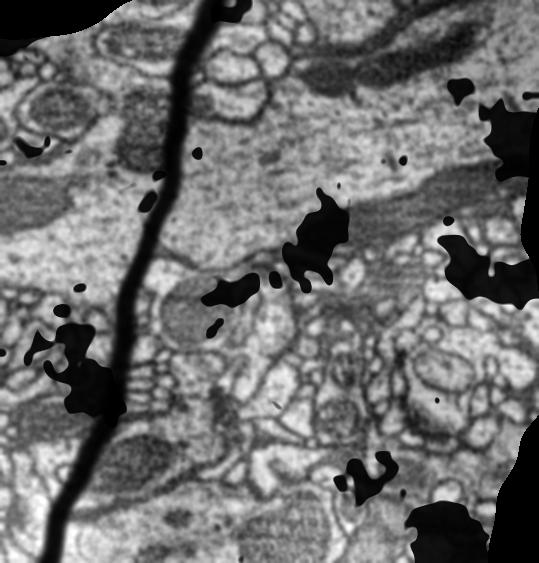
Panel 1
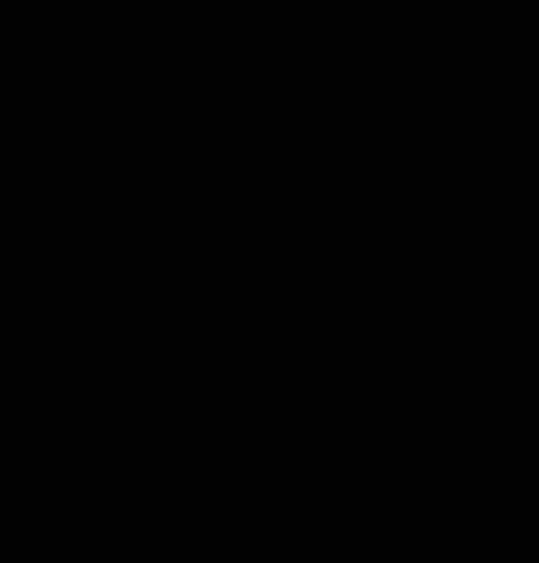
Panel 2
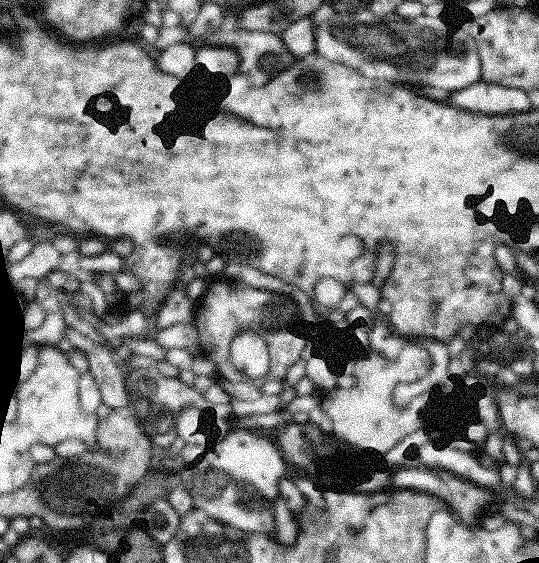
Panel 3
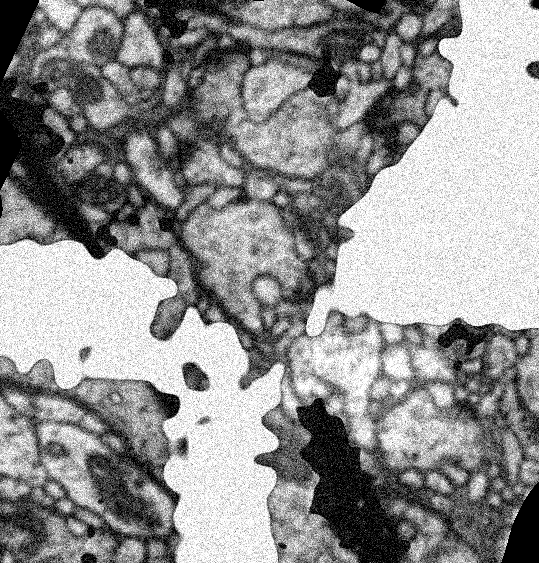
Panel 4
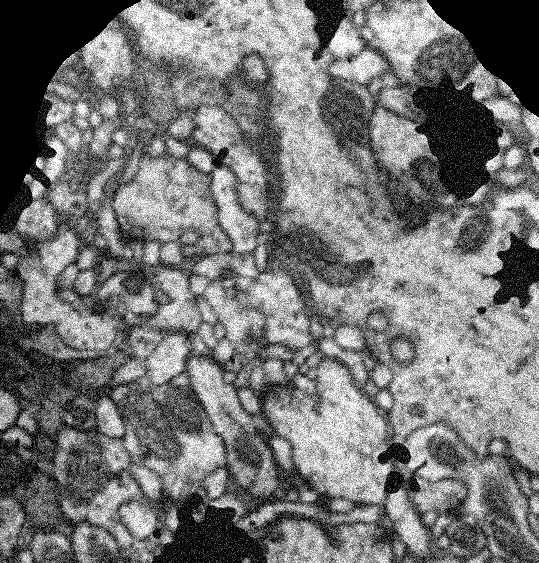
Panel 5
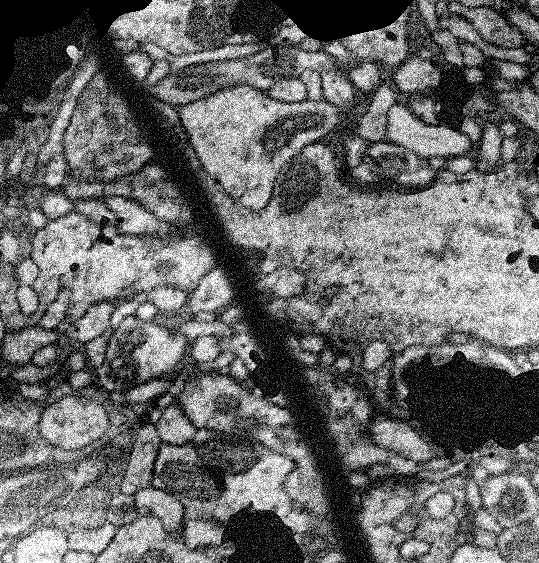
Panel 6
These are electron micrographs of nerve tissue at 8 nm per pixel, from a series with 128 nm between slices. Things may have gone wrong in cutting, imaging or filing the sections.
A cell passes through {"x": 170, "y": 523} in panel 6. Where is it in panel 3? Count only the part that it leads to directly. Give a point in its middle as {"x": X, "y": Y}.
{"x": 180, "y": 500}

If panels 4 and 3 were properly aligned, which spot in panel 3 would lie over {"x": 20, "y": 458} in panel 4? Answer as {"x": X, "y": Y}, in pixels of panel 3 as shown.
{"x": 492, "y": 34}

